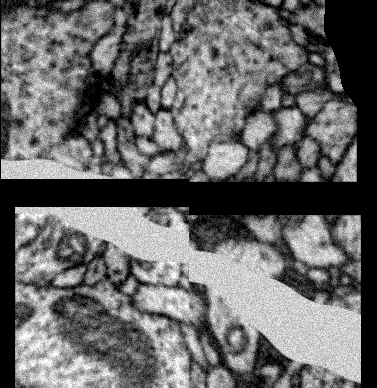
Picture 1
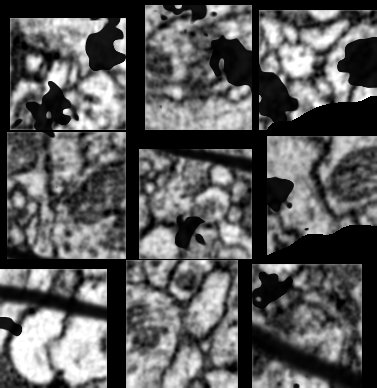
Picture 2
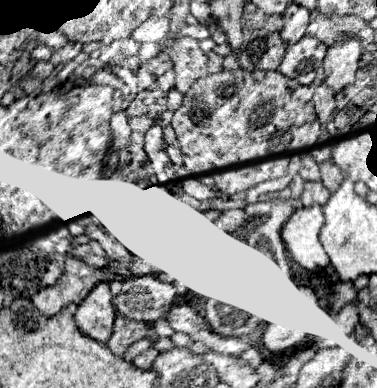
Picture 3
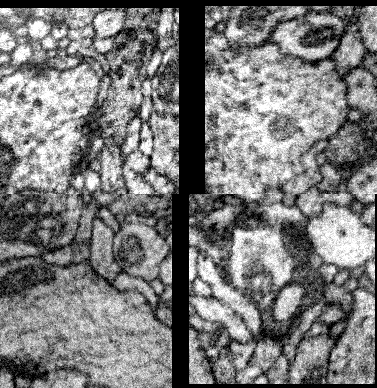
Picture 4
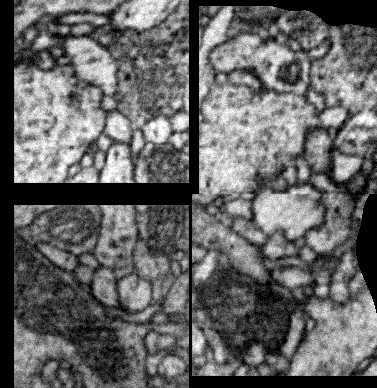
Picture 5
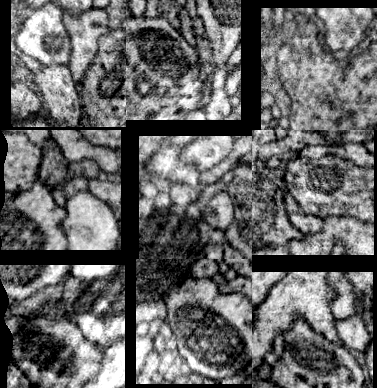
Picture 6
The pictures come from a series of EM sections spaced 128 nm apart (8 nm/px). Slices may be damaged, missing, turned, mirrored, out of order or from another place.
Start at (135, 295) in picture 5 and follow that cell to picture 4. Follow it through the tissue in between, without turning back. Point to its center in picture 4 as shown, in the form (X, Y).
(137, 250)

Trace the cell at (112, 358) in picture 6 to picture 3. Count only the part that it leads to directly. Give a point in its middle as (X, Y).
(231, 369)

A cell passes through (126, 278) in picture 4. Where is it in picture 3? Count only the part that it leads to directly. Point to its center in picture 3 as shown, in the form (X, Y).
(141, 346)

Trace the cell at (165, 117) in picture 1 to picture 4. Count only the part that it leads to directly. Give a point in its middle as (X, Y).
(163, 184)

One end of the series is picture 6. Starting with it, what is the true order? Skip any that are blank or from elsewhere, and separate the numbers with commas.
6, 2, 3, 4, 1, 5

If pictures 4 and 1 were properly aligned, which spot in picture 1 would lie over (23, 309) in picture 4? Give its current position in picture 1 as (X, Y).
(35, 332)

